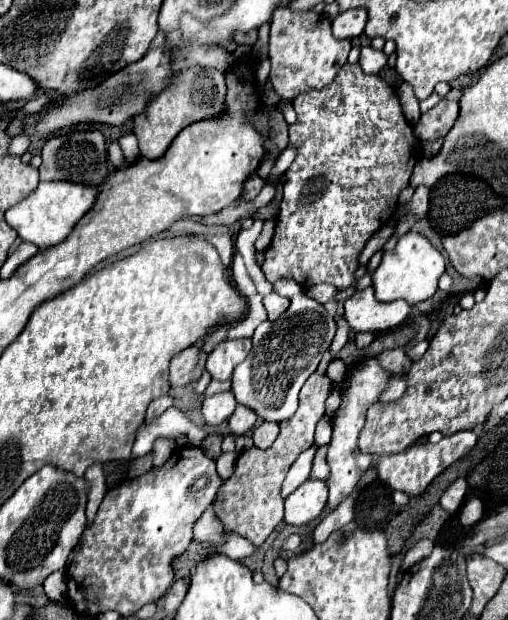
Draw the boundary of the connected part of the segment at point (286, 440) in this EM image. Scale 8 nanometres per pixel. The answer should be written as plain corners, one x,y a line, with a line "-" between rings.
315,372
301,388
299,392
299,408
297,412
283,420
280,425
280,433
271,448
249,448
243,450
237,458
237,468
229,480
223,482
219,494
217,494
217,516
225,524
227,532
235,532
255,546
261,546
267,536
273,532
273,528
283,520
283,498
281,498
281,484
285,480
287,470
297,460
301,452
315,446
313,434
317,422
325,414
325,400
333,392
333,382
327,374

